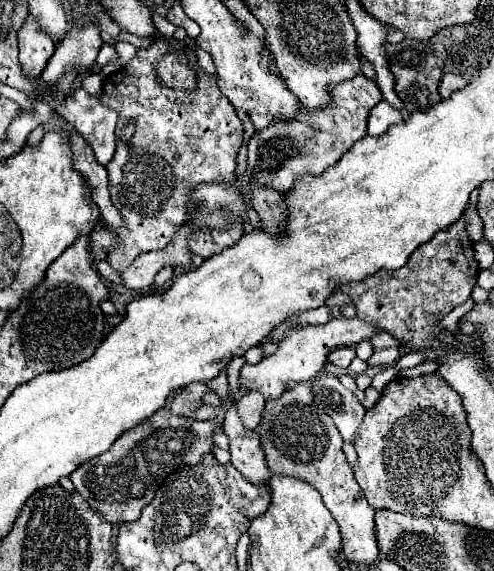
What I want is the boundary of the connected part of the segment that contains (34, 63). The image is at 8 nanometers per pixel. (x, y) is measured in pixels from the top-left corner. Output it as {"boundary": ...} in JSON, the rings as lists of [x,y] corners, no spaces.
{"boundary":[[[28,16],[24,28],[20,28],[18,46],[20,46],[20,64],[24,76],[38,78],[54,52],[54,42],[50,40],[50,36],[44,36],[44,32],[40,32]]]}

